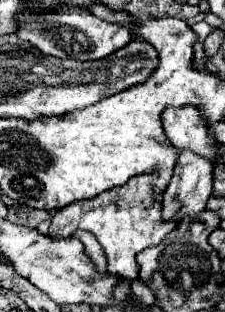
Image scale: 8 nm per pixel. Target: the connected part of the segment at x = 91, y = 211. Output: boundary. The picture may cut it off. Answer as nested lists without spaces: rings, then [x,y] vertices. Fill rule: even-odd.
[[[157,171],[131,177],[125,185],[113,187],[89,201],[75,201],[53,213],[49,235],[69,237],[75,229],[91,231],[103,245],[107,255],[109,273],[119,273],[125,279],[137,279],[135,255],[145,247],[157,245],[169,231],[175,229],[175,221],[163,221],[163,197],[155,195]]]

